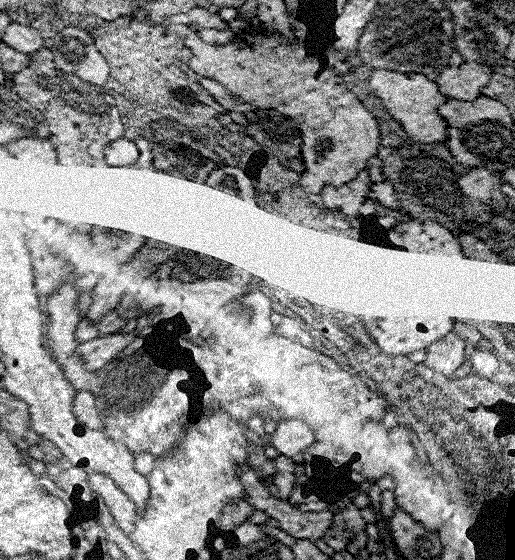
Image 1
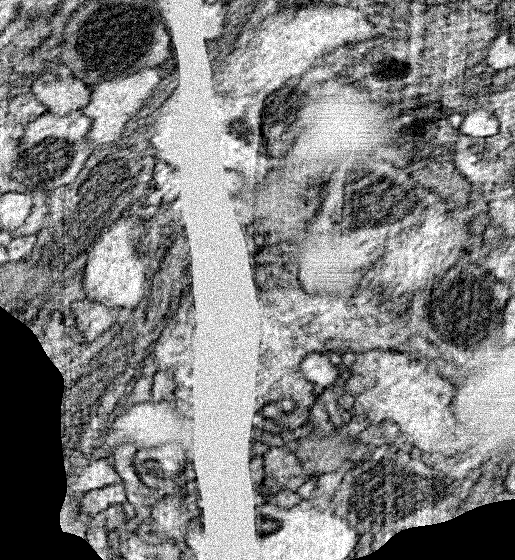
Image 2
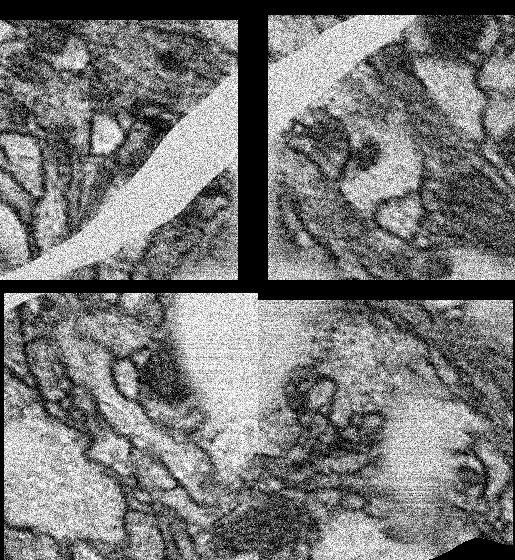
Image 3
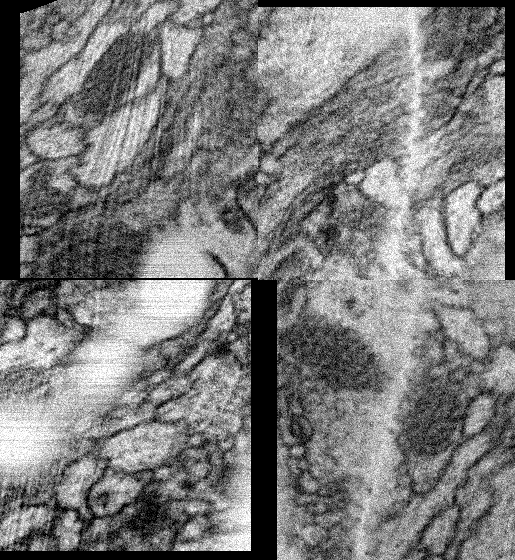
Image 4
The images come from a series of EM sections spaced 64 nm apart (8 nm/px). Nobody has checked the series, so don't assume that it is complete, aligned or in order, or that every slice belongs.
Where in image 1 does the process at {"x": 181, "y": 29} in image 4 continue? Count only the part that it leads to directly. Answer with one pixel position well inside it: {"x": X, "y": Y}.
{"x": 345, "y": 30}

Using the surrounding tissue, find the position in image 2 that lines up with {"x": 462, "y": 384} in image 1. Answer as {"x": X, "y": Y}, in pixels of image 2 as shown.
{"x": 79, "y": 349}

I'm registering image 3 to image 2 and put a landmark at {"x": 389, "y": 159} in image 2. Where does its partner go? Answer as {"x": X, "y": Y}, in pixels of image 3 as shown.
{"x": 216, "y": 208}

